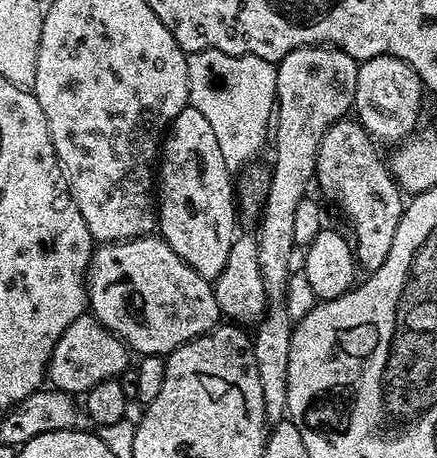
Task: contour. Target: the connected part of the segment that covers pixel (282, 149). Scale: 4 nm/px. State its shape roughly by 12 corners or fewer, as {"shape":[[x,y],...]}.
{"shape":[[359,60],[277,63],[274,172],[256,230],[267,306],[252,342],[267,424],[288,405],[296,209],[324,133],[353,112]]}

